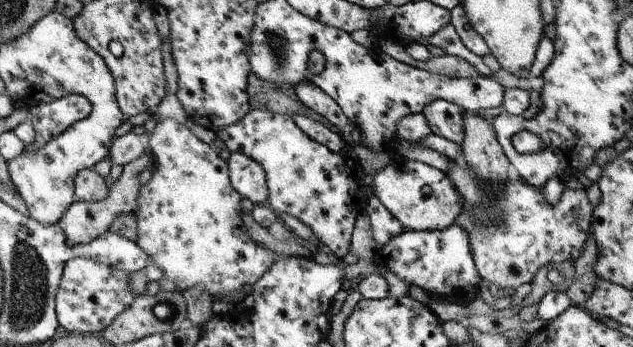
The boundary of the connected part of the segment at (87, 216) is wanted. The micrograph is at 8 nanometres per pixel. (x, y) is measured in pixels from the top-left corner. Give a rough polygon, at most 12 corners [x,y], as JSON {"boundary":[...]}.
{"boundary":[[143,156],[123,165],[99,202],[74,200],[57,221],[68,243],[87,244],[137,208]]}

